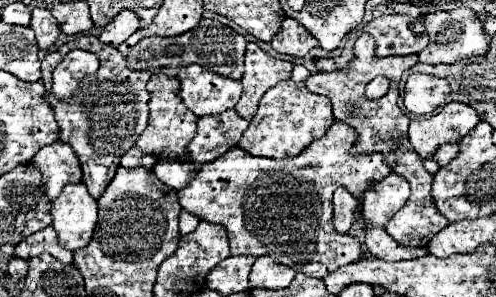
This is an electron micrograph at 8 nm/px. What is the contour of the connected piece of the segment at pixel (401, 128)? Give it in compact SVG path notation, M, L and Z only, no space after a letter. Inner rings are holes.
M363 33L355 42L354 53L355 58L343 70L311 74L305 80L305 86L313 94L327 96L331 106L333 106L335 120L349 124L357 132L351 154L379 152L383 156L383 160L385 160L385 164L391 168L391 172L403 176L409 182L411 196L409 196L407 204L385 224L385 232L395 242L399 242L403 246L421 246L423 248L423 246L429 244L429 240L439 230L443 230L449 224L449 220L437 212L437 206L435 206L435 200L433 200L433 194L431 194L433 176L425 170L423 160L417 154L415 154L415 160L413 160L413 148L411 148L411 142L407 138L409 118L397 106L397 98L399 98L397 86L399 86L401 74L405 70L409 70L411 66L415 66L419 60L417 60L415 54L411 54L411 56L393 56L393 58L376 58L375 40L367 33ZM375 76L389 78L391 86L389 86L389 92L385 96L381 96L377 100L369 100L365 96L365 86Z

